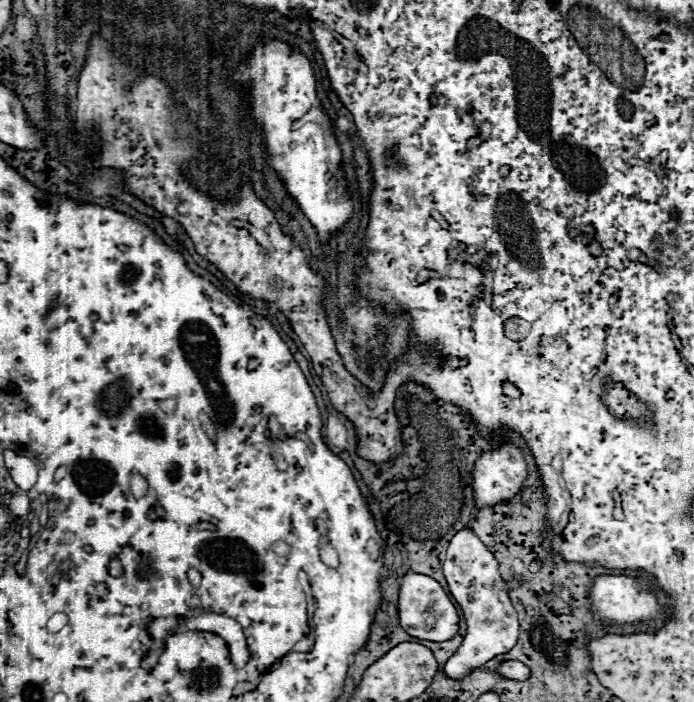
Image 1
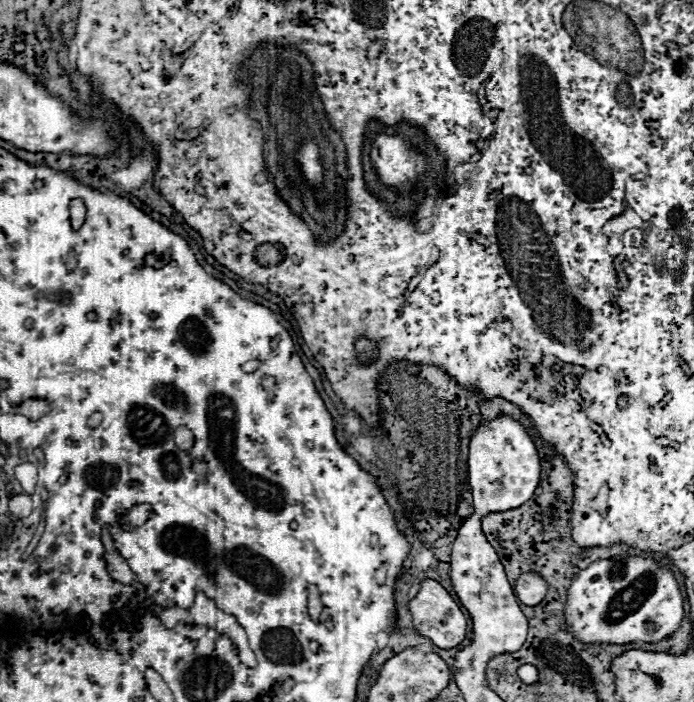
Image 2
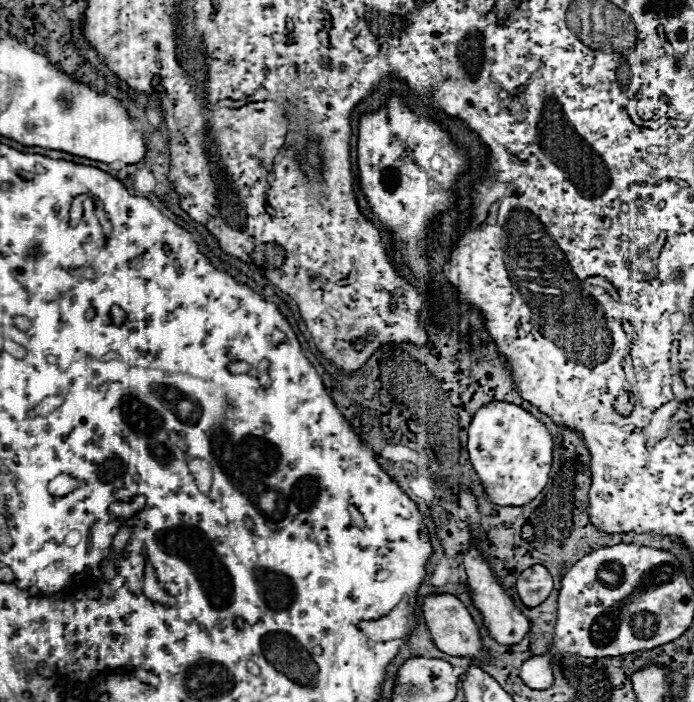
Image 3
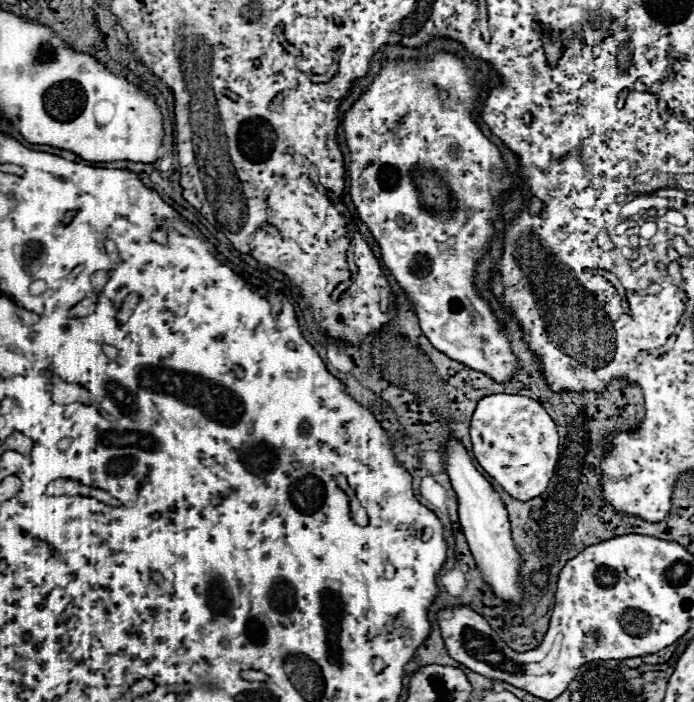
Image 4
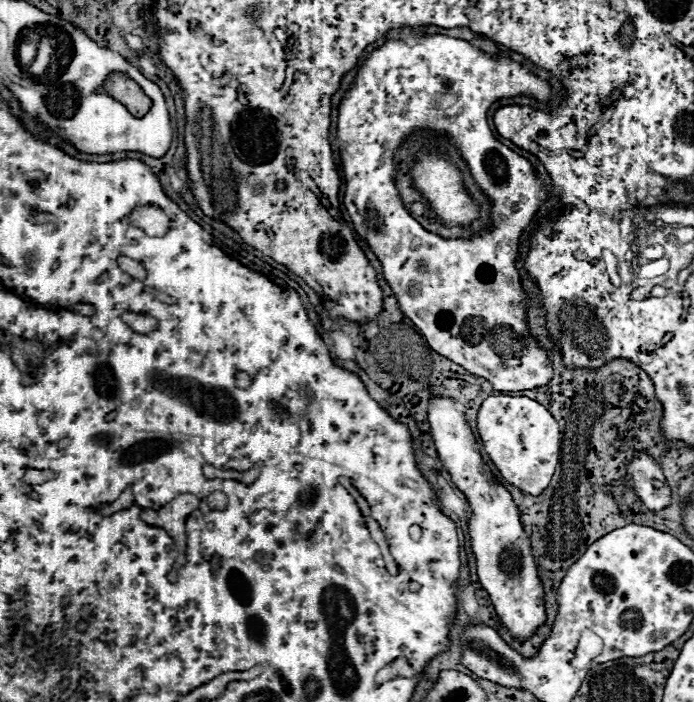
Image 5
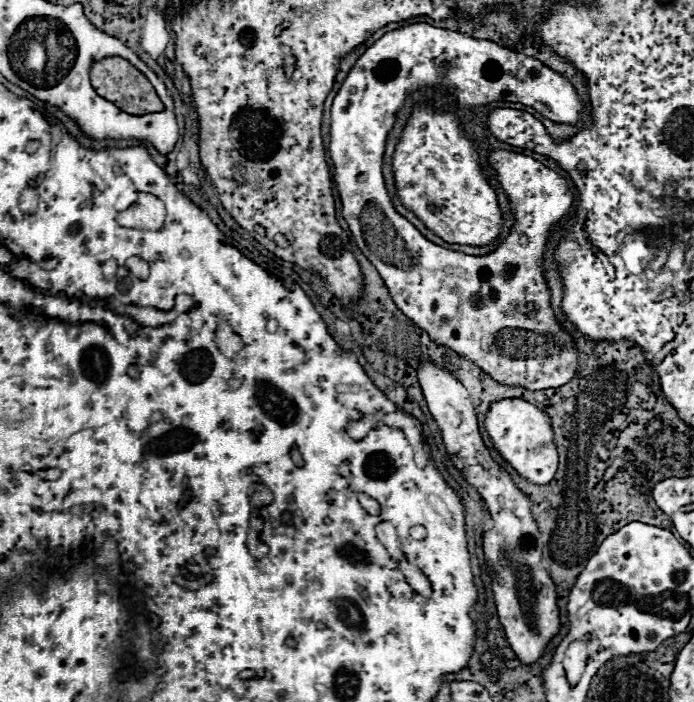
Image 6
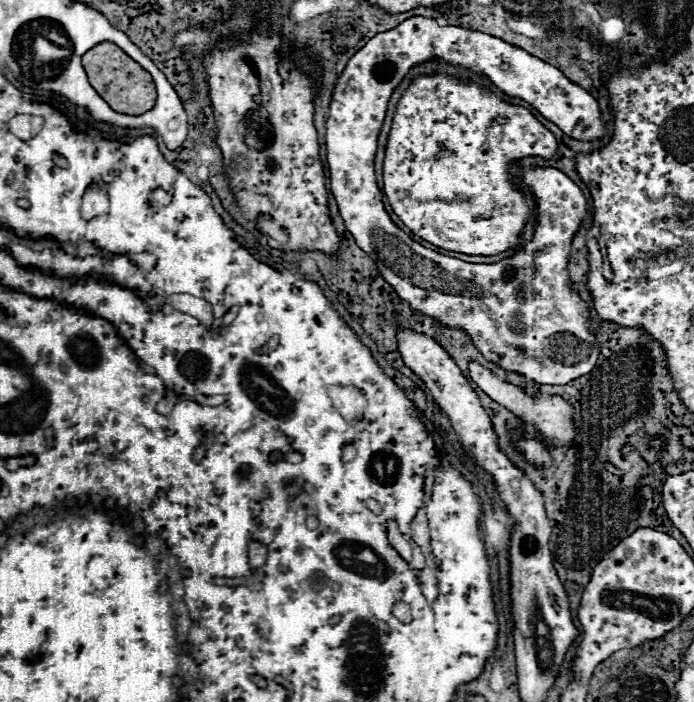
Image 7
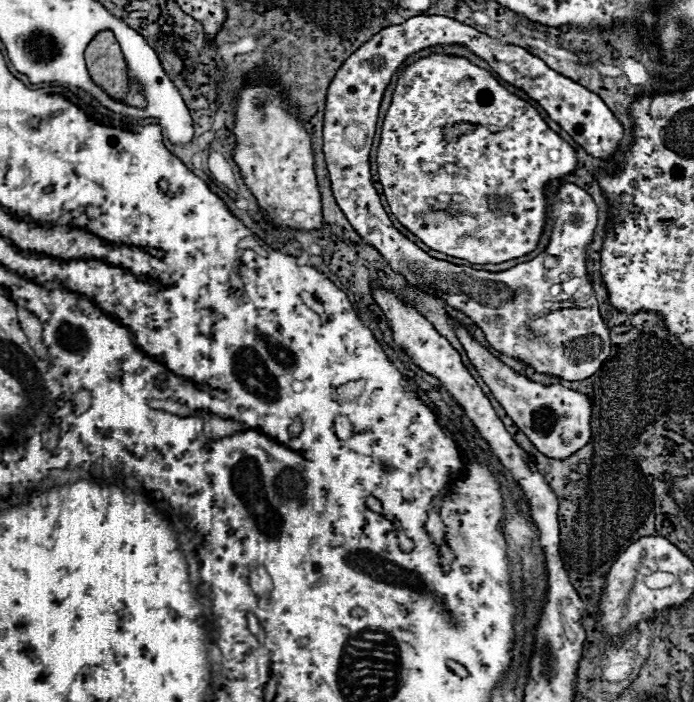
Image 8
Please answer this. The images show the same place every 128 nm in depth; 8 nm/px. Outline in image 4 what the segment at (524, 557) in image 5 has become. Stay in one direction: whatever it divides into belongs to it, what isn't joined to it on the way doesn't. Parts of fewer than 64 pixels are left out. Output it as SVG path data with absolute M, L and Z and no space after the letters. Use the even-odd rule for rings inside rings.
M448 440L444 454L446 454L446 472L458 496L460 526L470 544L474 560L482 570L482 578L490 584L496 596L500 596L506 602L520 604L524 598L524 586L518 580L520 558L518 558L518 552L514 550L508 512L504 504L500 502L500 494L494 492L490 482L476 470L470 456L466 454L466 448L458 440Z

